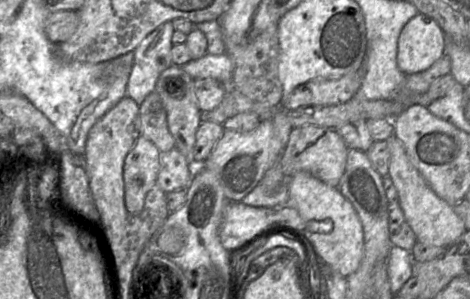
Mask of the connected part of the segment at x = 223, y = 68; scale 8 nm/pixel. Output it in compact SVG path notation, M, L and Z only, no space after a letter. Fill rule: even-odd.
M206 53L199 59L192 59L180 66L193 79L214 79L226 89L233 74L233 63L227 54L212 55Z

